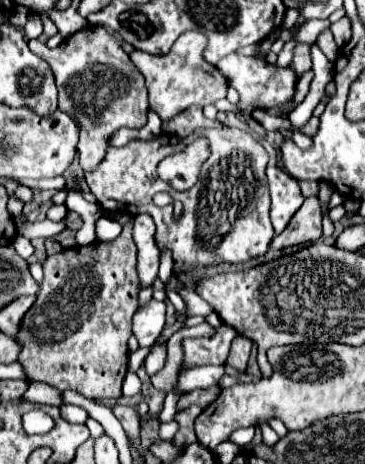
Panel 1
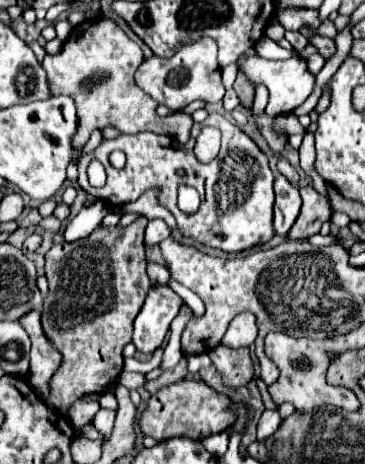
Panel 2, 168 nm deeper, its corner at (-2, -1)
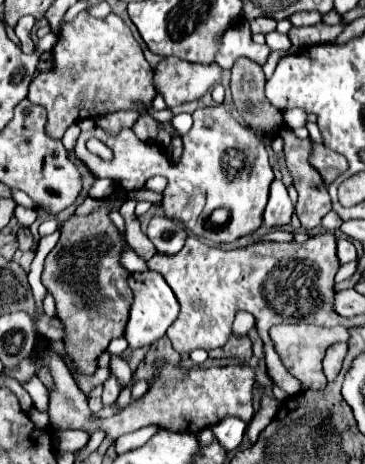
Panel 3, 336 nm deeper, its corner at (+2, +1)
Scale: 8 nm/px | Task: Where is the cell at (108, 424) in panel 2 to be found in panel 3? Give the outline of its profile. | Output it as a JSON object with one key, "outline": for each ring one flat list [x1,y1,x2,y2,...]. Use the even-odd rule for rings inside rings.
{"outline":[[110,372,110,378,104,382,104,394,102,394,102,400,104,400,104,406,112,406,120,394,122,386,120,386,120,380,114,376,114,372]]}

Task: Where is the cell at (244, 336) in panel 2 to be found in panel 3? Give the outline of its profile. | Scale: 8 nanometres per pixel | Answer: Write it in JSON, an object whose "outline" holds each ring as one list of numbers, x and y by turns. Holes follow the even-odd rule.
{"outline":[[238,312,236,320,232,324,232,332,234,334,248,334,248,330,254,326,254,316,250,316,250,312]]}

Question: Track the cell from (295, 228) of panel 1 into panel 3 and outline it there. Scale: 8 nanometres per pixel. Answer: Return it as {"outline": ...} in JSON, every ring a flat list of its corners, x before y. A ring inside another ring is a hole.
{"outline":[[280,128,274,136,280,136,284,140,284,160,286,160,286,170,292,176,292,184,298,192,298,204,296,204,296,214,300,218,300,226,304,230,312,230,320,224,320,220,332,210,332,202,326,190,326,184,322,180,322,176,318,174,318,170,310,164,310,154,312,154,312,142,310,140,300,140,292,130]]}

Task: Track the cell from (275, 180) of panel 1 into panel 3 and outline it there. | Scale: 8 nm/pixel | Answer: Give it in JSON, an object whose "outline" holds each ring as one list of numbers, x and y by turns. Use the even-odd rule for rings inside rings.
{"outline":[[276,178,276,180,270,184,268,206,266,206,266,210,264,210,264,226,266,226,266,228,274,228,274,226,290,224,290,216,292,216,292,202,290,202,288,190,286,190,286,186]]}

